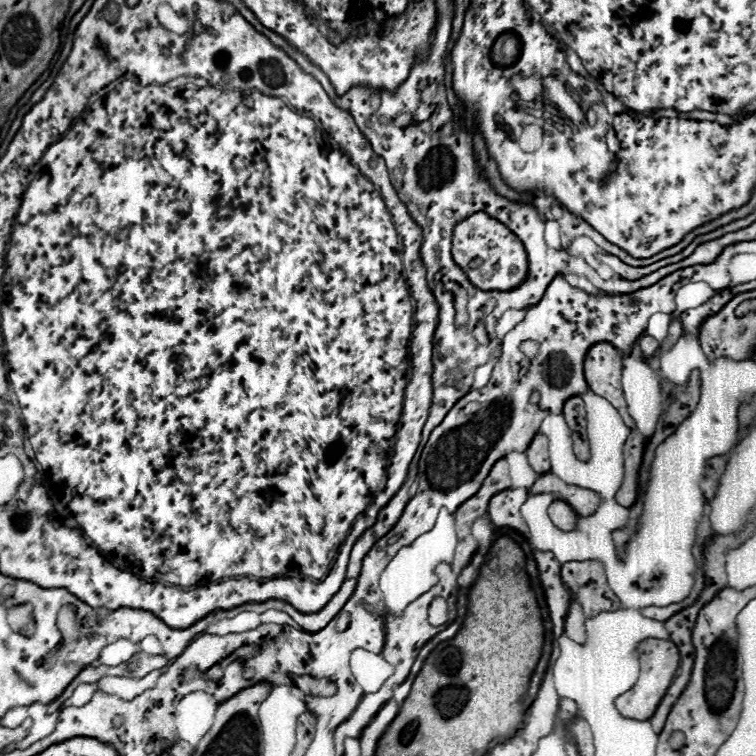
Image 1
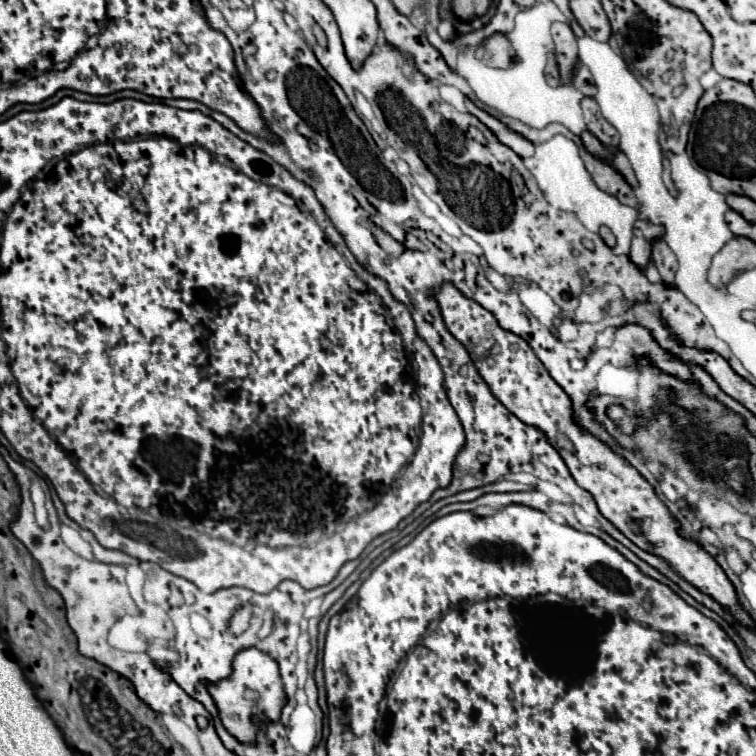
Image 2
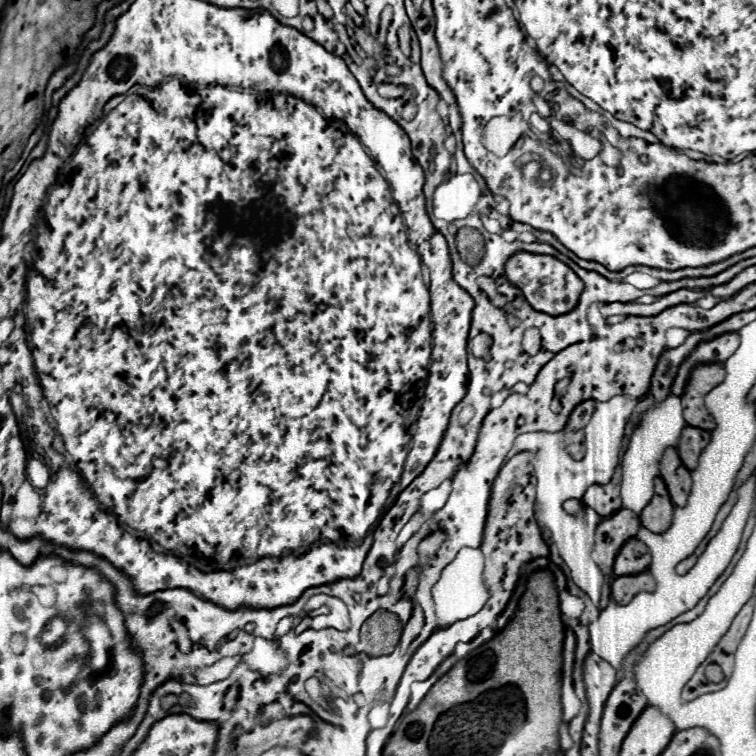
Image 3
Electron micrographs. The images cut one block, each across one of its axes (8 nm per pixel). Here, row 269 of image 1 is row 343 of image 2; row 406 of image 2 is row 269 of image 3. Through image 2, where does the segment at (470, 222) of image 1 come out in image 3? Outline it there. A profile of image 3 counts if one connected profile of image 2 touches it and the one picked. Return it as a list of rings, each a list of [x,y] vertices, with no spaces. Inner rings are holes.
[[[530,252],[514,254],[506,262],[506,278],[524,292],[524,298],[530,302],[534,310],[550,316],[562,316],[574,310],[578,306],[580,294],[584,292],[584,282],[572,268],[568,268],[564,262],[552,256],[542,256],[542,254],[530,254]]]

